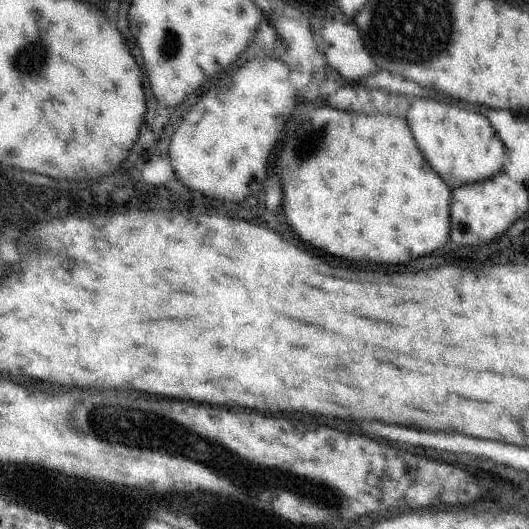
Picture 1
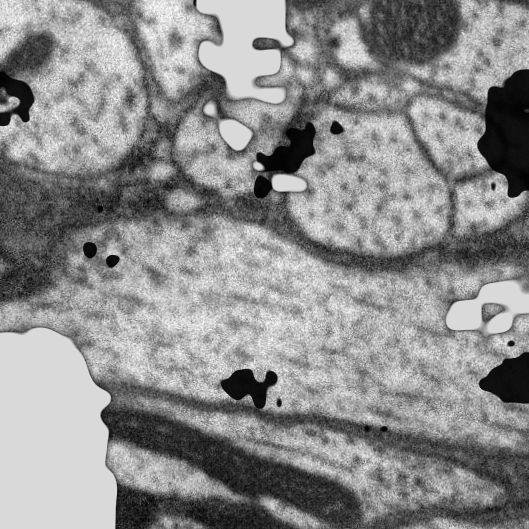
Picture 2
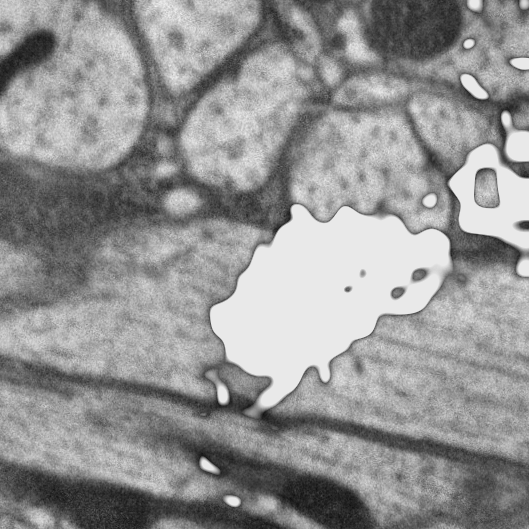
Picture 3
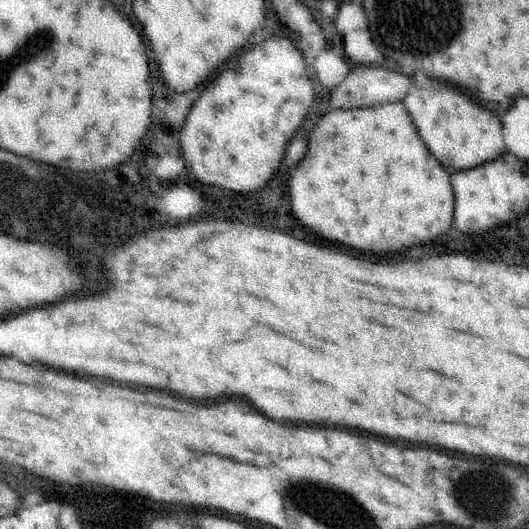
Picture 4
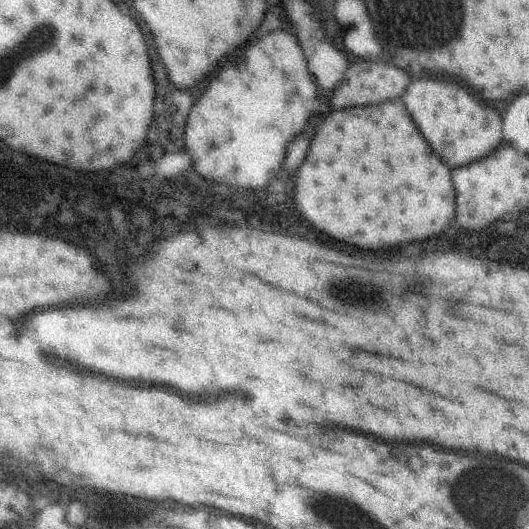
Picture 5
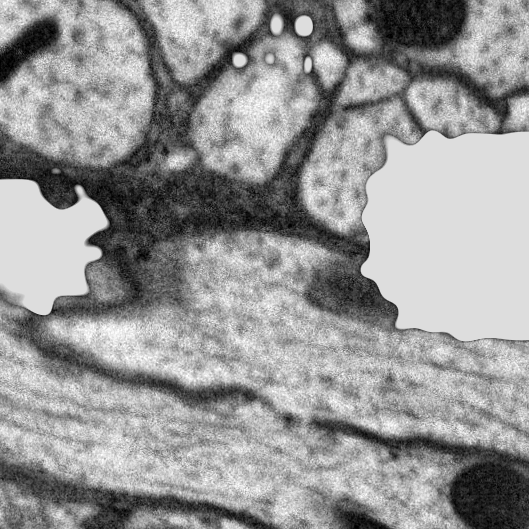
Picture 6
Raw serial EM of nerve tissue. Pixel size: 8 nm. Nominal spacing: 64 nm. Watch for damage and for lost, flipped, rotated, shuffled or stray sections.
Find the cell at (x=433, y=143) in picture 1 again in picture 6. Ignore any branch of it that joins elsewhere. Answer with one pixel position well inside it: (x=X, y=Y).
(x=461, y=124)

